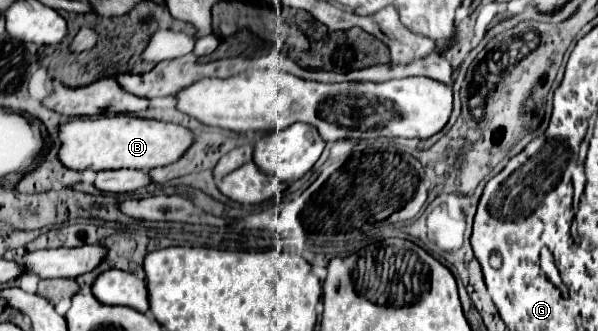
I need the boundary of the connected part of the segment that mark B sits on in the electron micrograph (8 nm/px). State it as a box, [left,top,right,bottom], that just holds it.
[59,116,193,170]

